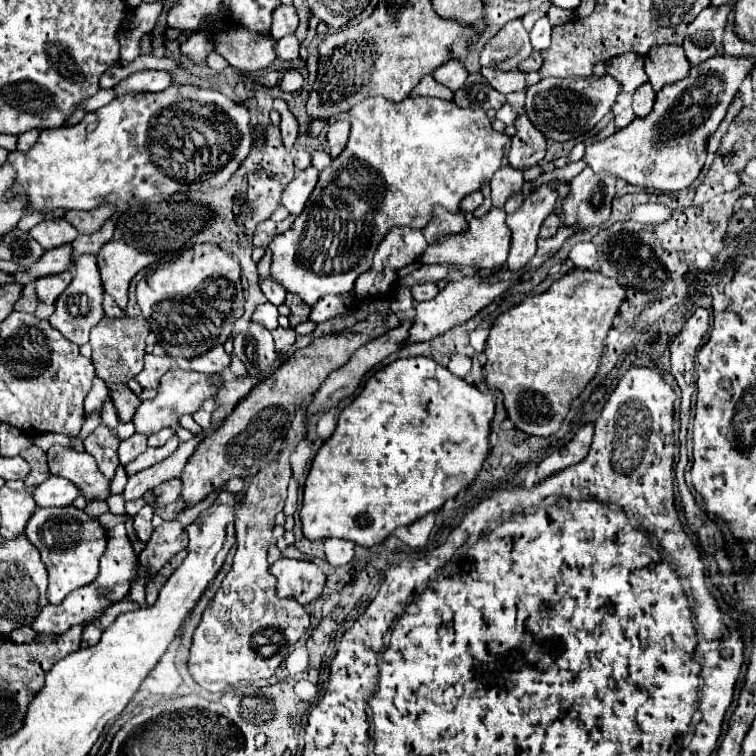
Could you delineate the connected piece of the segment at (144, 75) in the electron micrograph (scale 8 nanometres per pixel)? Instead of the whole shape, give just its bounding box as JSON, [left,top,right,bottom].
[116,69,172,95]

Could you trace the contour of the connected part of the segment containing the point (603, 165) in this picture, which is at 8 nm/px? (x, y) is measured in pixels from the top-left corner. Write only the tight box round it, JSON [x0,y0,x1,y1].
[584,57,752,191]

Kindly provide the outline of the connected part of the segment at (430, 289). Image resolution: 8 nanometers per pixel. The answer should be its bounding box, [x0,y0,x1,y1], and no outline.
[412,283,440,301]

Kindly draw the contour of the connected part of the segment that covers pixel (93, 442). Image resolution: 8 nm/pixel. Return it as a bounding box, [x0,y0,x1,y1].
[84,425,120,479]

